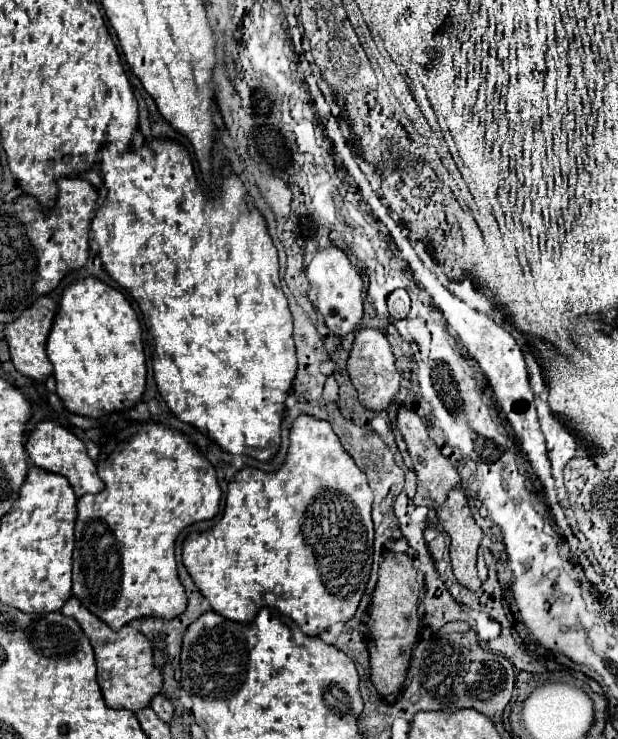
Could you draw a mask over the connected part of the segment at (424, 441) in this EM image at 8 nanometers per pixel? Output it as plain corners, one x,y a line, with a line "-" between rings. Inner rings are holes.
405,408
399,410
397,428
399,428
399,432
401,432
403,438
405,438
405,444
407,444
407,450
409,450
409,454
411,454
413,468
415,468
415,474
417,474
415,506
427,506
427,508
437,510
437,508
445,502
449,490
453,490
453,488
461,482
459,472
457,472
457,468
439,452
437,444
435,444
435,442
429,438
429,434
427,434
425,422
423,422
413,410
405,410

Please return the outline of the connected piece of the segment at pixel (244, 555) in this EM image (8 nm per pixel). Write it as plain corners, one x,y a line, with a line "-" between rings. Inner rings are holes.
299,414
295,418
295,422
291,424
291,444
287,450
287,456
283,460
283,464
273,470
273,472
263,472
259,468
249,468
245,466
243,470
239,470
233,480
229,482
229,492
227,492
227,504
225,504
225,512
221,516
221,520
205,530
205,532
189,532
189,536
183,542
183,564
187,568
187,572
191,574
195,586
201,590
201,594
209,600
211,608
215,612
219,612
225,618
231,618
235,622
249,622
253,620
259,612
259,608
263,606
271,606
277,608
279,612
287,614
289,618
295,620
295,624
305,632
305,634
313,634
317,636
319,632
327,630
329,626
333,626
335,622
347,622
355,610
357,604
363,596
365,584
369,580
369,572
371,572
371,562
373,562
373,522
371,522
371,504
373,504
373,492
367,484
365,474
357,468
357,464
353,462
353,458
343,450
337,434
331,430
329,422
313,418
309,414

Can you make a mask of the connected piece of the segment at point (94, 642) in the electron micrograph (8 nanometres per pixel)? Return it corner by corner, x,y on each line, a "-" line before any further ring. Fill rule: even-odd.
71,596
61,614
75,618
83,632
89,636
95,660
97,660
97,682
101,686
105,704
111,708
125,708
125,710
139,710
151,702
151,698
161,690
163,676
153,664
153,646
151,642
135,628
123,626
121,630
111,630
101,618
89,612
77,596

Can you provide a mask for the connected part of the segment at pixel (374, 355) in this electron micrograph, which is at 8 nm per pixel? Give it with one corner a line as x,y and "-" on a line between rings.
361,328
355,332
355,344
347,360
347,372
349,372
351,384
359,392
361,404
373,412
385,412
399,392
401,374
395,368
395,356
393,356
391,344
387,342
385,334
379,330

